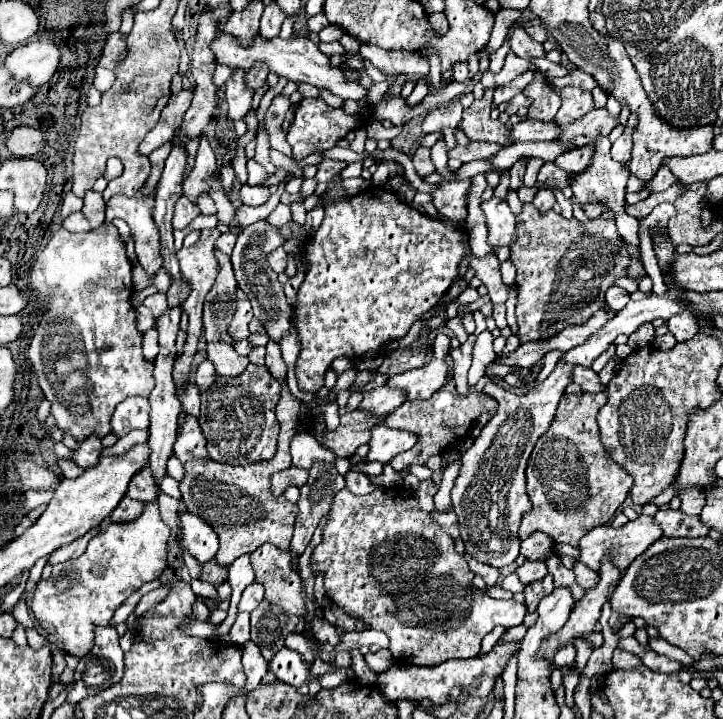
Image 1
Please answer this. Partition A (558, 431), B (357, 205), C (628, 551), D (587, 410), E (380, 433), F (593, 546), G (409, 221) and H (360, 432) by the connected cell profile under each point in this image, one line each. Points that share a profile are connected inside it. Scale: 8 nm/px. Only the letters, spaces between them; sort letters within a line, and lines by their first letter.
A D
B G
C F
E
H

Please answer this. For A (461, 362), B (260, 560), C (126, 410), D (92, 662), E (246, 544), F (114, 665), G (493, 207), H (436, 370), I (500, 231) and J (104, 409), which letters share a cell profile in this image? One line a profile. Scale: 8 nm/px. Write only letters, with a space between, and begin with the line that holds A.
A
B
C
D F
E
G I
H
J

